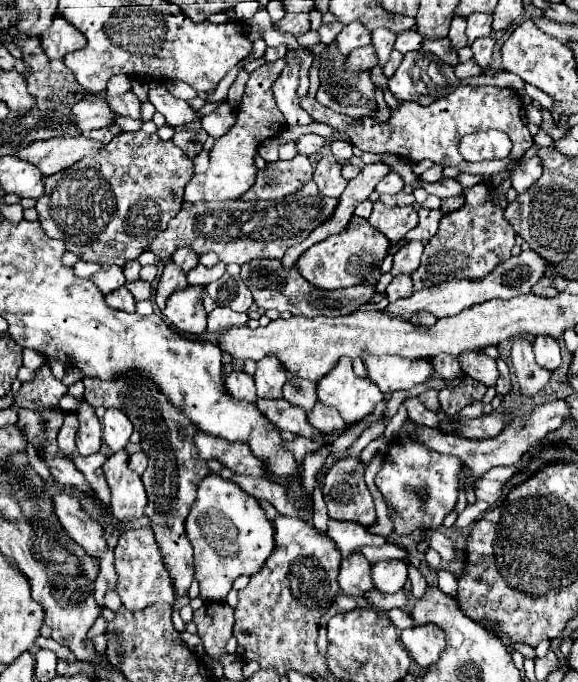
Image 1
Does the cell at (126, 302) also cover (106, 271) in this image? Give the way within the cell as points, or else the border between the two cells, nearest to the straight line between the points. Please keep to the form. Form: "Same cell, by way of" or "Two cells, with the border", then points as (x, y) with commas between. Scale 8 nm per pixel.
Two cells, with the border (105, 296), (109, 293), (112, 293), (113, 291), (116, 291), (117, 289), (120, 289), (121, 287), (126, 286)

